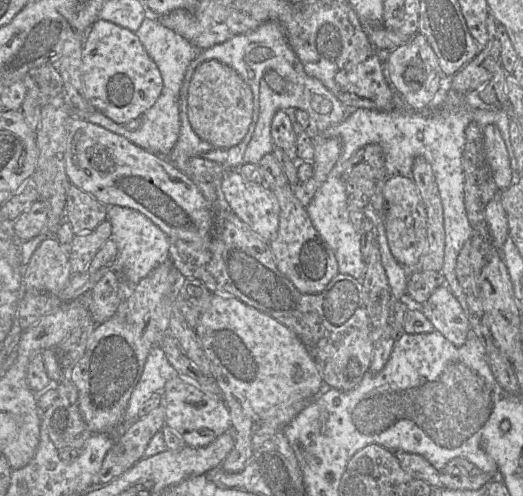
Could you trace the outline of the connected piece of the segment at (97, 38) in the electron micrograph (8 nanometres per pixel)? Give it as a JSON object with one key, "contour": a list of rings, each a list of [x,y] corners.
{"contour":[[[99,18],[85,35],[81,80],[94,109],[120,125],[141,117],[154,105],[163,88],[161,73],[135,32]]]}

